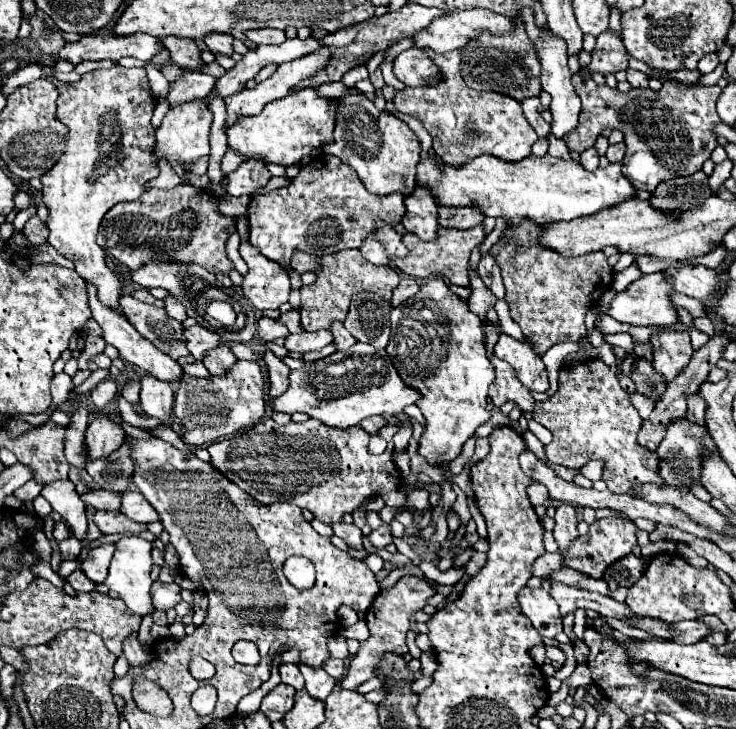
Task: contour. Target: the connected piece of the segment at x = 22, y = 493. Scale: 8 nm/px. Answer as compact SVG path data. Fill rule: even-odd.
M27 482L27 484L23 484L19 490L15 490L15 498L19 498L19 500L23 500L23 502L31 502L31 500L35 500L37 496L39 496L39 492L41 492L41 484L37 484L37 482Z

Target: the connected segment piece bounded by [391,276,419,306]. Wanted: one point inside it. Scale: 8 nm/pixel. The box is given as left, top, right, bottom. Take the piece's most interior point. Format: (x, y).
(408, 287)

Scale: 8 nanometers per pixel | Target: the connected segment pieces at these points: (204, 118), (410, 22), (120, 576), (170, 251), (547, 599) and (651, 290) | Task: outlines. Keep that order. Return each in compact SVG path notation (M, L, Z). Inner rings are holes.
M185 102L185 104L177 104L173 106L161 126L157 128L157 142L155 142L155 164L159 164L161 160L165 160L179 176L185 174L185 164L197 162L201 156L209 154L209 130L211 130L211 112L203 102Z
M407 2L405 6L401 6L399 10L395 12L387 12L383 16L373 16L369 18L367 22L359 22L355 26L349 26L349 28L343 28L335 34L327 34L321 44L323 46L329 46L333 50L333 60L329 62L329 66L317 74L317 78L311 78L311 80L305 80L305 86L319 86L323 82L337 82L347 70L359 66L359 64L365 64L371 54L379 52L379 50L385 50L391 42L399 40L401 36L413 36L417 34L421 28L427 28L435 18L439 18L441 14L447 14L449 10L439 10L439 8L427 8L427 6L419 6L415 2Z
M123 536L115 546L117 546L117 550L115 550L115 556L113 556L111 566L109 566L109 574L107 574L107 578L105 578L103 584L109 590L117 592L119 598L125 602L125 606L133 614L137 614L137 616L143 618L143 616L147 616L147 614L153 612L153 602L151 602L151 592L149 592L151 584L153 584L153 580L149 576L151 564L153 564L153 560L151 560L151 548L153 548L153 544L147 542L147 540L143 540L141 536Z
M179 184L171 190L157 190L151 188L141 194L135 202L119 202L119 206L113 206L101 226L99 226L99 246L103 250L111 250L111 256L119 260L129 270L143 268L149 260L153 262L183 262L183 264L199 264L207 268L209 272L223 272L229 276L229 272L235 268L225 252L225 242L235 232L235 218L225 216L219 212L219 202L213 198L209 190L199 190L191 184Z
M523 588L519 592L519 604L523 614L533 622L535 630L545 636L545 638L555 638L557 634L563 632L561 624L561 612L557 602L545 592L543 588L539 590L529 590Z
M665 272L643 274L639 280L631 282L623 292L619 292L615 296L607 314L611 314L619 322L625 322L631 326L671 326L671 324L679 322L677 310L671 302L671 294L673 294L671 276L667 278Z

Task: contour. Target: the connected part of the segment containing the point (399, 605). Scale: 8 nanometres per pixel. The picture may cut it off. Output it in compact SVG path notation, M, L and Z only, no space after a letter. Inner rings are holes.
M403 576L393 588L389 590L381 590L375 598L375 602L371 604L371 608L367 610L367 616L365 616L365 622L369 626L369 640L361 642L361 648L359 652L351 658L349 662L349 670L347 670L347 676L339 682L341 688L347 688L347 690L355 690L357 686L361 686L365 680L373 678L377 668L379 668L379 660L383 658L383 654L387 652L395 652L395 654L405 654L409 648L407 648L407 632L409 632L409 620L411 616L421 610L427 602L427 596L433 596L435 590L421 578L417 576Z

